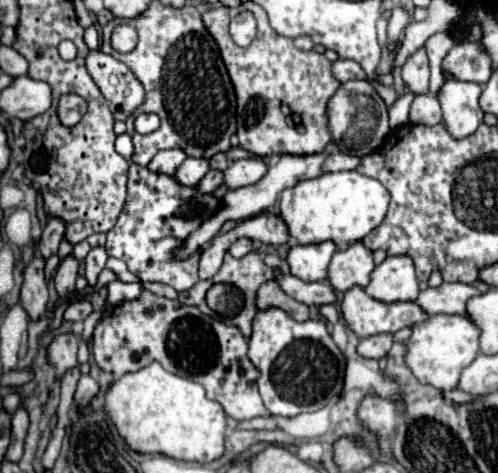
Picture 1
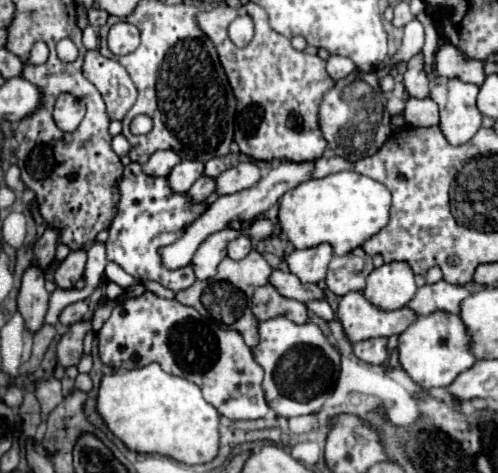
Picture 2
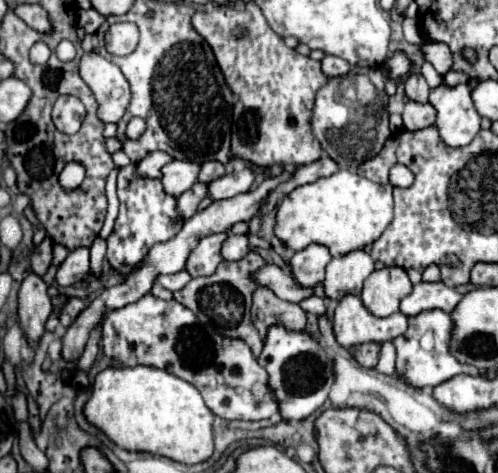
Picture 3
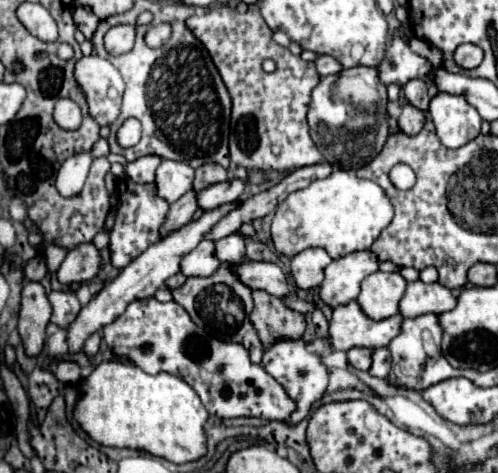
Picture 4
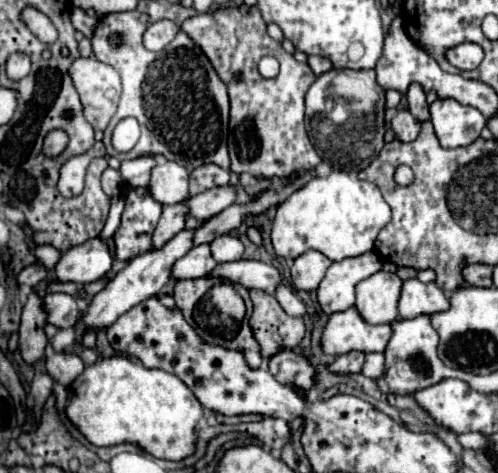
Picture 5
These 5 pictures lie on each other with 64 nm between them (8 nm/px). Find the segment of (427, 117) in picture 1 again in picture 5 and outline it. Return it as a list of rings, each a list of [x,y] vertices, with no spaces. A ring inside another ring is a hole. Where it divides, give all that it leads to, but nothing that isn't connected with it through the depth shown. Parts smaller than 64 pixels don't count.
[[[400,110],[392,118],[392,128],[396,132],[396,138],[402,142],[412,142],[420,132],[420,120],[416,120],[416,116],[412,116],[408,110]]]

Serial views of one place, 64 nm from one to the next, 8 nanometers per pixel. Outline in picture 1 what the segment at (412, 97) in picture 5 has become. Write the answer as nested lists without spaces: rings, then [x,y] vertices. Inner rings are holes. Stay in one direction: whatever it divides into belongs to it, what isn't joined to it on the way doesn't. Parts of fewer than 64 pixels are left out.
[[[420,48],[418,52],[414,52],[406,60],[406,64],[402,66],[402,78],[404,78],[406,86],[414,94],[426,94],[428,92],[430,66],[428,66],[428,56],[426,56],[426,50],[424,48]]]

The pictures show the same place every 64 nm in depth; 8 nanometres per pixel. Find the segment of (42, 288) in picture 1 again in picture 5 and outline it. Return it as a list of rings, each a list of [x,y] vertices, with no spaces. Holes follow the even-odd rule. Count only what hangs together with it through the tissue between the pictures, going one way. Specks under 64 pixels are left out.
[[[36,292],[28,294],[28,300],[22,310],[20,322],[20,352],[28,364],[36,364],[44,358],[44,350],[48,346],[48,338],[44,334],[46,326],[46,308],[42,298]]]

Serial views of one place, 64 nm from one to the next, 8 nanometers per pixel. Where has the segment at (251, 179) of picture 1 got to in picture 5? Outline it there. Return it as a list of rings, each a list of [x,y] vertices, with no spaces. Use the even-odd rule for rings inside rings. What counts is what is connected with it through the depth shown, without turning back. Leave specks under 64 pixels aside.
[[[218,186],[210,188],[206,192],[200,192],[188,200],[190,216],[198,220],[208,220],[216,214],[220,214],[224,208],[236,202],[236,188],[234,186]]]

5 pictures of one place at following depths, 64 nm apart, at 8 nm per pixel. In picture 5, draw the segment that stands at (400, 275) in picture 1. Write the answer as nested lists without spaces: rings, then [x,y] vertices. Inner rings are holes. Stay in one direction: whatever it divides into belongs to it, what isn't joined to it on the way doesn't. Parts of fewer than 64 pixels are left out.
[[[376,272],[356,286],[356,308],[370,324],[388,324],[398,318],[402,280],[392,272]]]

